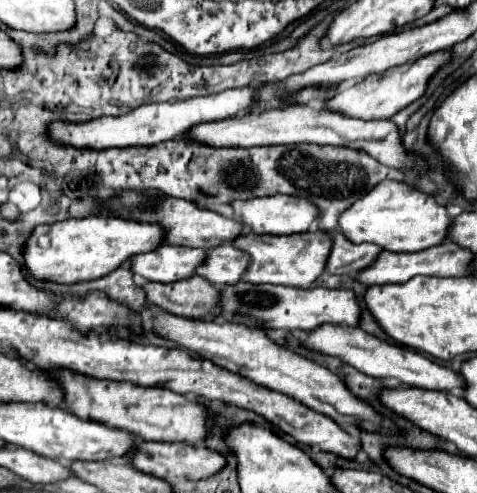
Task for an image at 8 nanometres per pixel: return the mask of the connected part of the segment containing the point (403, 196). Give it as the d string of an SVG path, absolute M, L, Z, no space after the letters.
M392 180L380 182L338 218L340 232L352 244L370 242L388 252L420 252L432 244L440 244L444 242L450 224L452 218L448 216L446 208L434 200L434 196Z

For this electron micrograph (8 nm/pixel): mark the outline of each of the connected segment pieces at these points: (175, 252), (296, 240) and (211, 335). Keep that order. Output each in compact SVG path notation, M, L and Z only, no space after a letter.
M162 244L150 252L132 256L130 272L150 282L176 282L194 274L196 266L202 264L206 252L200 248L180 248Z
M324 230L288 234L288 236L256 236L256 234L240 234L232 240L232 246L250 254L250 264L242 274L244 282L250 284L282 284L296 288L310 288L312 282L322 274L324 260L328 258L328 236Z
M146 304L144 308L154 314L152 332L156 336L172 340L178 346L198 354L200 358L214 362L216 366L222 366L230 372L246 376L246 378L254 380L256 384L264 384L266 388L272 388L286 396L292 396L294 400L302 402L304 406L308 406L324 416L330 416L336 422L352 422L366 430L394 432L392 424L388 420L382 420L366 402L362 402L354 394L350 394L350 390L344 386L344 382L336 374L318 366L316 362L306 360L306 358L286 350L284 346L272 342L264 334L264 330L244 328L242 324L228 324L228 322L190 320L190 318L168 314L152 304Z

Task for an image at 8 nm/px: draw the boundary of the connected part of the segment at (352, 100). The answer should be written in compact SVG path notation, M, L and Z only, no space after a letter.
M434 52L428 56L422 56L416 62L408 62L396 68L390 68L388 72L380 74L380 76L368 76L356 84L344 86L340 88L332 98L324 100L324 110L330 112L338 112L346 118L358 118L358 120L384 120L394 116L398 110L402 110L404 106L408 106L410 102L414 102L416 98L420 98L426 90L426 82L428 78L444 64L448 62L448 52Z

